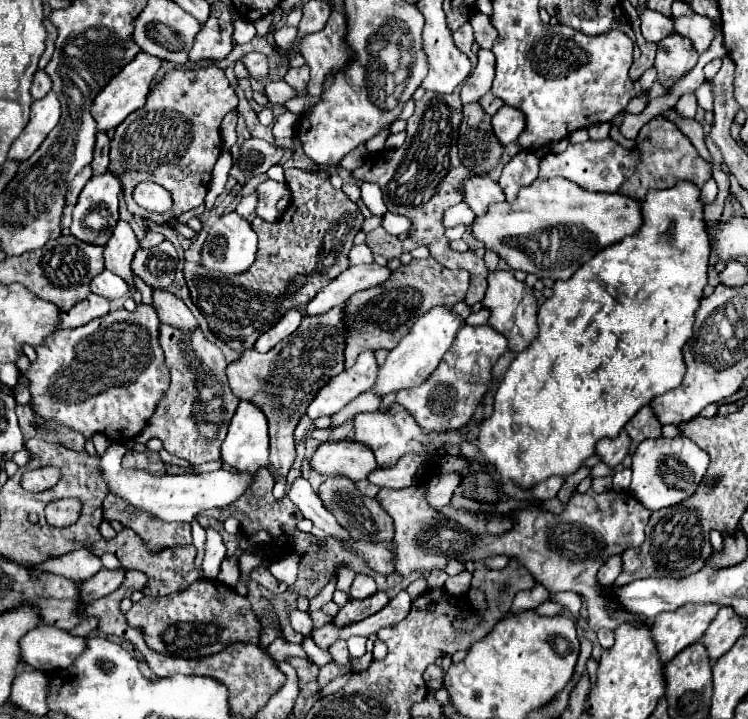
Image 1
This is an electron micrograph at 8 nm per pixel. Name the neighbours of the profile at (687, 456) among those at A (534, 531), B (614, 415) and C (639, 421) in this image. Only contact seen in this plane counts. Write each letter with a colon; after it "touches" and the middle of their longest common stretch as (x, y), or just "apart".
A: touches (640, 502)
B: apart
C: touches (645, 439)

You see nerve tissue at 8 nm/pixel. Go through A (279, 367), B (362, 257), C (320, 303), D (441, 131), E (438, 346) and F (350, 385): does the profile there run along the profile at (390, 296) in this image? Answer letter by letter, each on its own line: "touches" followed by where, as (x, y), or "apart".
A: touches (346, 335)
B: apart
C: touches (370, 287)
D: touches (454, 269)
E: touches (417, 320)
F: touches (357, 357)

